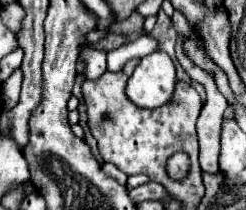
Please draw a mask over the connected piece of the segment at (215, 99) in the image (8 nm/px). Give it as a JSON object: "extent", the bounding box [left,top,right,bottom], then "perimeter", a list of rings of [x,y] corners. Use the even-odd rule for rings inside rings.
{"extent":[177,37,227,175],"perimeter":[[[183,37],[177,39],[177,59],[179,59],[181,67],[185,69],[185,73],[193,81],[199,81],[205,87],[205,91],[207,91],[205,105],[203,105],[201,115],[197,119],[199,163],[201,163],[201,169],[205,173],[215,175],[219,171],[219,163],[217,163],[217,155],[219,155],[219,131],[221,131],[223,113],[227,109],[227,99],[219,93],[213,77],[207,75],[203,69],[199,69],[193,61],[189,61],[189,57],[185,57],[185,53],[181,49],[181,43],[183,43]]]}

